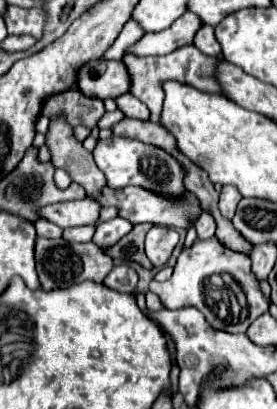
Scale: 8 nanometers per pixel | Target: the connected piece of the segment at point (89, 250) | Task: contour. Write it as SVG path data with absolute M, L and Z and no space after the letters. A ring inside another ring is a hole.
M46 237L36 239L36 265L44 265L38 267L38 277L42 289L46 291L64 289L82 281L102 283L104 277L114 267L112 259L104 251L100 251L94 243L68 243L66 239L46 239Z

